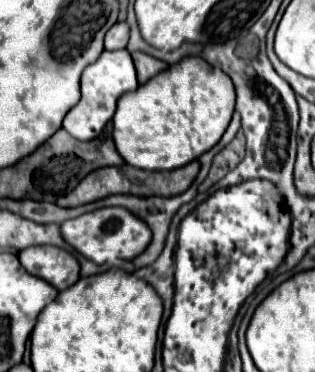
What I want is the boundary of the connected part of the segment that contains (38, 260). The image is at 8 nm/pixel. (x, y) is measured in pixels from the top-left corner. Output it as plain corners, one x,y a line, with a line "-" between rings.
36,245
36,249
20,251
18,259
30,275
48,281
58,291
68,289
80,279
78,259
60,247
52,247
52,245
38,247

